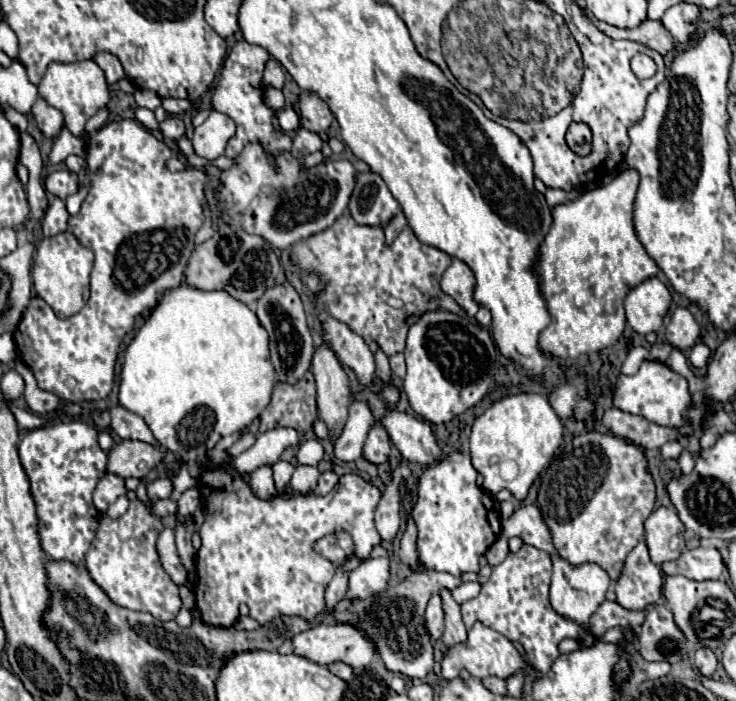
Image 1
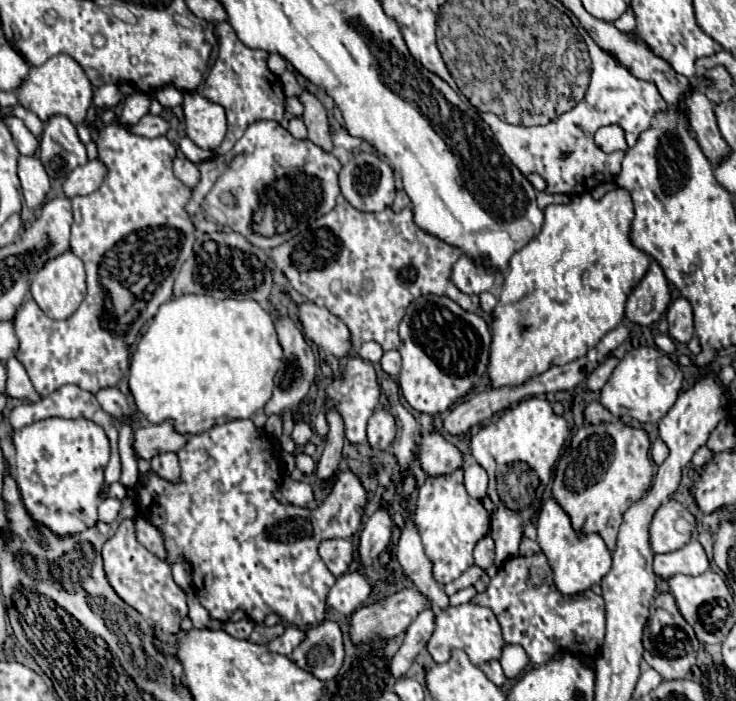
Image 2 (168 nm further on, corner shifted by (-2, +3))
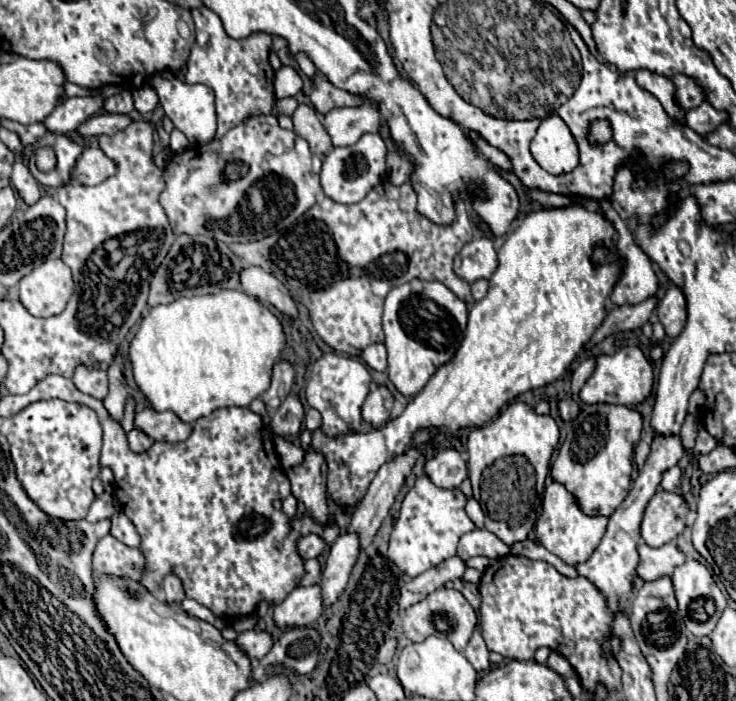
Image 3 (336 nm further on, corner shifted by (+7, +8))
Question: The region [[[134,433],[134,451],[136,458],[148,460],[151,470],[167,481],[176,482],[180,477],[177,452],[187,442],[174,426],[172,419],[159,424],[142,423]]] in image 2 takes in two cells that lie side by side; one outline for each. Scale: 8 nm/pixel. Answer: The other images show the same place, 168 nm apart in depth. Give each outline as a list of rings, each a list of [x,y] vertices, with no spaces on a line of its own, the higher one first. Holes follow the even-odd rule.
[[[172,419],[159,424],[144,422],[133,433],[136,458],[141,457],[148,462],[160,453],[177,453],[186,445],[188,438],[176,431]]]
[[[160,453],[150,459],[151,470],[167,481],[176,482],[180,477],[177,453]]]

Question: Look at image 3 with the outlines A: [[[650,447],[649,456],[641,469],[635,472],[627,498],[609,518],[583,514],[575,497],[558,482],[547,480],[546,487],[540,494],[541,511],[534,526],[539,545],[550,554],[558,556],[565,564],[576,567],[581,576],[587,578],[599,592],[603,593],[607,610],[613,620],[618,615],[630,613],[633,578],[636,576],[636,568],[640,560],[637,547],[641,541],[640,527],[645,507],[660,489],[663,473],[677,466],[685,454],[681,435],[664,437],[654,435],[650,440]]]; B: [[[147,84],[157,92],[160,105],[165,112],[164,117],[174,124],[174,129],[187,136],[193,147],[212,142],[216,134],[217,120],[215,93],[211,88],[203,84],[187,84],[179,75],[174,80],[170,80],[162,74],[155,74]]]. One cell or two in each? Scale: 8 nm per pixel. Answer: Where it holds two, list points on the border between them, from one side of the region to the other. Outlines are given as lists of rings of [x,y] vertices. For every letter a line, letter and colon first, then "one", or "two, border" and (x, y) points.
A: two, border (608, 518), (605, 531), (592, 554), (585, 561), (575, 566)
B: one

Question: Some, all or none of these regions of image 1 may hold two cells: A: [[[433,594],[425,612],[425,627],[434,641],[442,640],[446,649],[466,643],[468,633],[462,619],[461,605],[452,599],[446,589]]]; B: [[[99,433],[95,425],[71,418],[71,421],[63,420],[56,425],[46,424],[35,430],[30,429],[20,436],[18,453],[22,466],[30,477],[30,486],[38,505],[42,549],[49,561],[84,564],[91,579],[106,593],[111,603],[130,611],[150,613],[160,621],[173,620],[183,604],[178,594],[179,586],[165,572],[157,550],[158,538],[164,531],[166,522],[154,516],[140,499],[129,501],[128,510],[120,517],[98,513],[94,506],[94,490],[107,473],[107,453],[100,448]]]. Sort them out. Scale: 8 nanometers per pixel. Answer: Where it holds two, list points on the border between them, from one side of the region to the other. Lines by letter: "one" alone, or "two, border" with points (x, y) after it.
A: two, border (440, 592), (444, 606), (444, 626), (441, 639)
B: two, border (102, 514), (98, 518), (94, 537), (84, 556), (84, 563)

